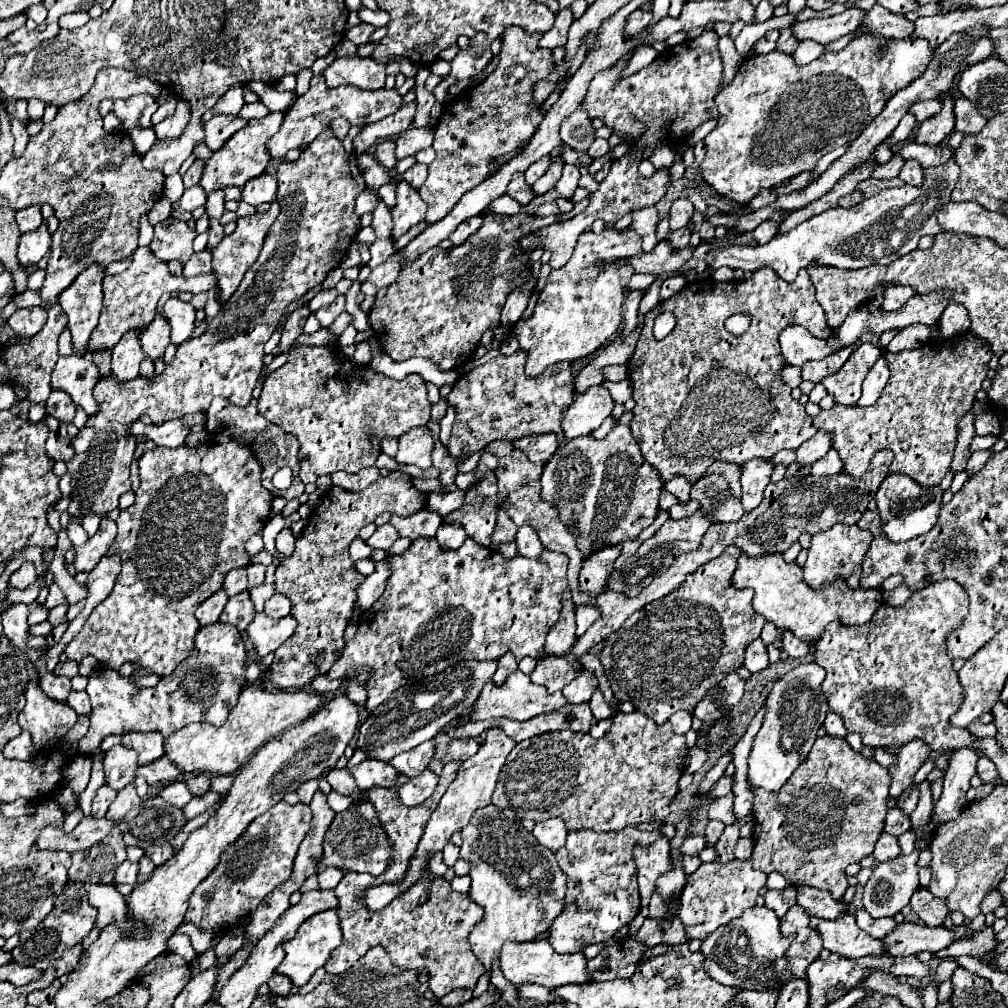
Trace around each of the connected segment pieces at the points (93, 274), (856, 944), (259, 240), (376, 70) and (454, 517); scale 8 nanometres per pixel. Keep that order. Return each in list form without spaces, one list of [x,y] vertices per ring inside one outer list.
[[[94,264],[90,270],[78,274],[78,278],[58,296],[58,304],[68,316],[68,328],[76,354],[86,354],[86,342],[98,324],[102,310],[102,280],[106,266]]]
[[[842,912],[836,920],[810,918],[810,928],[822,936],[824,948],[842,954],[844,958],[860,958],[868,954],[878,956],[884,952],[884,942],[860,930],[854,916],[848,912]]]
[[[274,200],[270,204],[270,210],[264,212],[264,214],[252,214],[252,216],[246,216],[246,218],[238,218],[238,228],[230,234],[230,236],[224,236],[224,240],[220,242],[218,248],[214,248],[212,252],[212,272],[216,274],[218,278],[218,298],[220,302],[228,302],[228,298],[236,292],[236,288],[240,286],[246,270],[256,262],[260,250],[262,250],[262,244],[264,244],[264,236],[268,232],[268,226],[276,220],[276,216],[280,214],[280,206],[278,202]]]
[[[346,56],[346,58],[336,58],[322,72],[322,76],[328,88],[336,88],[340,84],[354,84],[362,90],[378,90],[384,88],[386,66],[374,62],[372,58]]]
[[[486,470],[482,478],[472,484],[466,492],[462,508],[450,512],[442,518],[444,524],[464,524],[466,534],[476,540],[480,546],[492,546],[492,532],[496,528],[496,512],[498,512],[498,484],[494,470]]]

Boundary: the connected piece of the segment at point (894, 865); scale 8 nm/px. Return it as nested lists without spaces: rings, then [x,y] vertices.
[[[918,852],[898,856],[874,868],[864,886],[864,908],[872,918],[898,914],[918,890]]]

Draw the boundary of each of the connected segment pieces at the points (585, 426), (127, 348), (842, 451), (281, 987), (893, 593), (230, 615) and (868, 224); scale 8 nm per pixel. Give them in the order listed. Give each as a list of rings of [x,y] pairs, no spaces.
[[[592,386],[590,390],[586,390],[586,394],[574,398],[562,420],[566,438],[588,436],[590,432],[594,432],[610,416],[614,404],[616,402],[612,400],[610,392],[602,386]]]
[[[138,332],[126,334],[122,342],[112,350],[112,374],[120,382],[130,382],[140,376],[140,362],[144,360],[142,348],[138,346]]]
[[[964,332],[952,338],[942,340],[930,340],[924,348],[914,350],[902,350],[896,354],[886,352],[888,368],[890,368],[890,380],[880,396],[880,400],[870,408],[860,406],[834,406],[830,410],[822,410],[814,418],[814,426],[818,430],[826,430],[832,434],[832,448],[840,454],[844,462],[844,472],[858,478],[866,472],[872,454],[876,454],[882,448],[890,448],[894,452],[894,459],[890,471],[896,474],[906,474],[912,480],[916,480],[920,486],[938,486],[942,478],[950,470],[950,462],[954,458],[956,448],[956,436],[958,436],[958,422],[960,418],[972,408],[976,392],[980,390],[986,374],[988,374],[988,362],[992,358],[992,348],[988,342],[984,342],[980,336],[972,332]]]
[[[274,974],[274,976],[268,980],[268,986],[270,986],[270,992],[272,992],[272,994],[288,996],[288,994],[290,994],[290,988],[292,988],[292,982],[290,982],[290,978],[284,978],[282,974]]]
[[[900,584],[898,588],[894,588],[890,592],[884,592],[884,602],[890,604],[890,606],[904,606],[910,596],[912,596],[912,592],[908,590],[908,586]]]
[[[248,592],[232,596],[228,600],[224,612],[220,614],[220,622],[236,626],[240,632],[244,632],[248,628],[248,624],[252,622],[252,618],[254,618],[254,606],[250,602]]]
[[[948,160],[946,164],[942,166],[936,166],[936,168],[926,168],[926,182],[922,188],[916,188],[916,186],[908,186],[904,184],[902,188],[890,188],[890,190],[884,190],[882,194],[866,200],[866,202],[860,202],[856,204],[854,208],[830,208],[818,216],[812,216],[810,220],[802,222],[800,226],[792,228],[790,232],[774,238],[772,242],[764,244],[764,246],[738,246],[738,244],[730,244],[730,246],[716,246],[708,252],[706,256],[706,262],[712,270],[718,270],[722,266],[728,266],[728,268],[740,268],[740,270],[758,270],[762,266],[770,266],[776,270],[776,274],[780,278],[784,278],[786,282],[792,282],[796,278],[796,272],[800,268],[806,268],[812,264],[812,260],[818,264],[818,266],[834,266],[834,268],[866,268],[866,266],[888,266],[890,262],[894,262],[896,258],[900,256],[906,256],[910,254],[912,250],[916,250],[918,242],[922,236],[936,236],[940,232],[944,232],[944,228],[938,224],[936,220],[936,214],[938,210],[950,202],[950,194],[958,182],[958,164],[952,160]]]

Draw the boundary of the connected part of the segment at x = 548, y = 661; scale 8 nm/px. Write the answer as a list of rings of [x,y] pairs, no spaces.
[[[538,658],[538,666],[532,672],[532,682],[540,684],[548,690],[548,694],[554,694],[562,690],[566,684],[570,684],[580,672],[584,670],[582,664],[570,666],[566,658]]]

